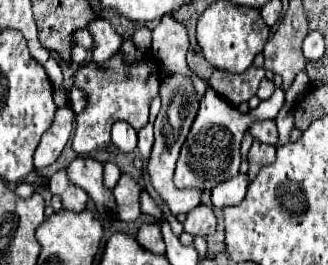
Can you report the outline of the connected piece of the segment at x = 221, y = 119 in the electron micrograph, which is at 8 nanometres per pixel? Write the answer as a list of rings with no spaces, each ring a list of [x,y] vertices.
[[[212,87],[206,89],[206,93],[200,99],[200,107],[196,113],[196,119],[190,127],[190,133],[182,145],[176,171],[174,171],[174,185],[178,189],[202,189],[202,191],[212,191],[216,185],[224,183],[226,179],[232,179],[238,175],[240,167],[240,143],[244,133],[254,121],[264,121],[264,119],[274,119],[280,109],[284,107],[284,89],[276,87],[270,99],[260,101],[260,105],[246,115],[240,113],[234,105],[230,105],[226,99],[218,97]]]

